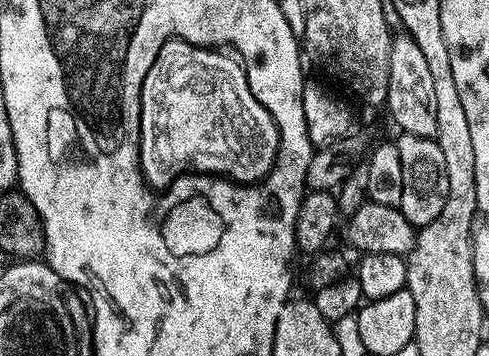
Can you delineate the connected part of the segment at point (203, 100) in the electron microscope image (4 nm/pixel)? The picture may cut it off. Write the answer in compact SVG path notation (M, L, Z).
M178 39L166 41L161 51L157 51L157 59L153 59L153 67L149 67L145 75L145 83L141 83L141 131L139 132L139 166L144 179L152 189L162 191L184 173L206 173L226 177L227 180L236 183L257 183L274 170L275 156L279 154L279 126L276 125L275 118L269 115L266 107L253 95L247 82L247 70L234 56L226 57L223 53L226 52Z

